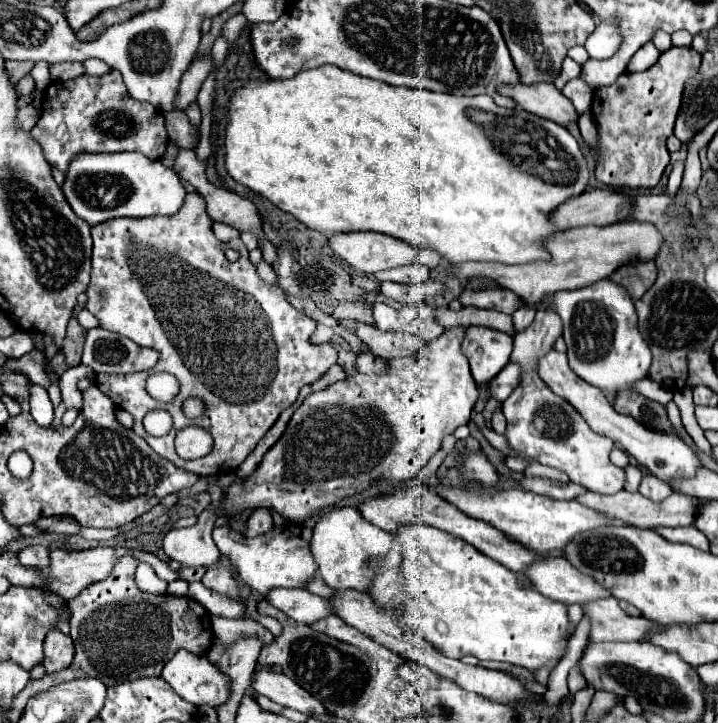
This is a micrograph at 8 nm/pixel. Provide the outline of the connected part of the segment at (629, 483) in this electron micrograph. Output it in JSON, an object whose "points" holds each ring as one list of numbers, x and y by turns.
{"points":[[628,465,624,471,626,471,626,485,624,485,624,489,636,493,638,487,640,487,640,481,642,481,642,471,638,467,634,467,634,465]]}

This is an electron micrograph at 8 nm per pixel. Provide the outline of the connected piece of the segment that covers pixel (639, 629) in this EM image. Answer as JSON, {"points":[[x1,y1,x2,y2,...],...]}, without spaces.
{"points":[[614,597,588,601,582,611,590,619,590,641,642,641,650,631,660,629,658,623,646,617,626,615]]}

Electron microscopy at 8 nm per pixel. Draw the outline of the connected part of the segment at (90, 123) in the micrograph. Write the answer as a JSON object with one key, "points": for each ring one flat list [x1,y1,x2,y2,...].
{"points":[[116,71,102,77,80,75,70,81,50,83,44,95,44,111,32,129,32,137,40,143,46,161,62,173,68,171,68,165,80,153,138,151,150,159,160,159,166,149,164,115,146,101,130,99,126,85]]}

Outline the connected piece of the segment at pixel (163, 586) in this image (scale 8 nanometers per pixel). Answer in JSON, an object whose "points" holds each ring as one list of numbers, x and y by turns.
{"points":[[139,563,135,573,135,581,141,591,149,593,166,593,166,589,168,589,168,583,162,581,160,577,156,577,152,567,146,563]]}

